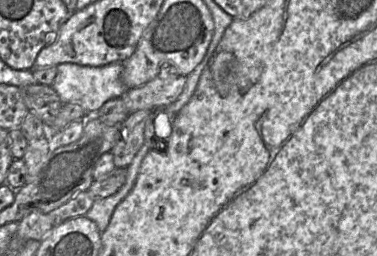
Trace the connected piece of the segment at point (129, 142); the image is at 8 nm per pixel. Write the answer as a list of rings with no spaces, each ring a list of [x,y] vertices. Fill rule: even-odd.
[[[139,110],[130,113],[127,119],[119,126],[119,138],[110,151],[117,168],[128,167],[144,145],[144,129],[149,112]]]

